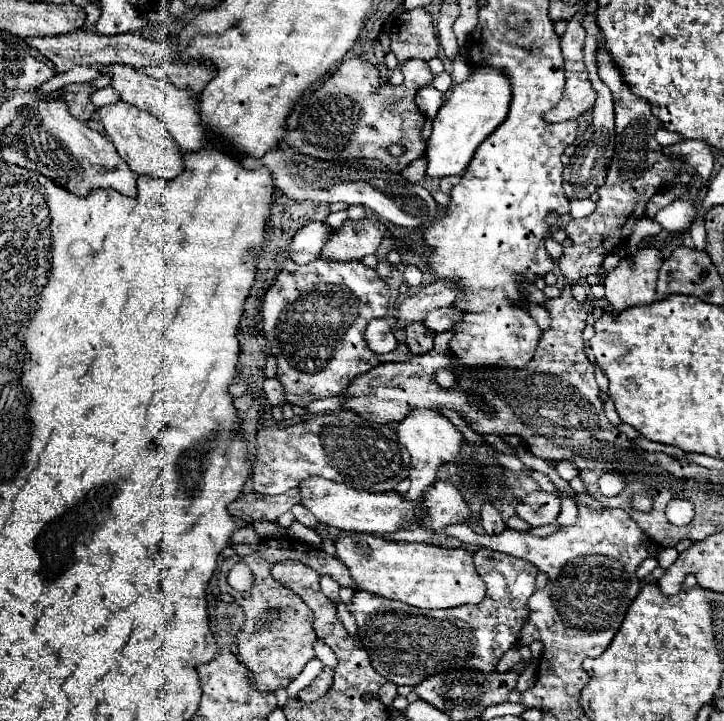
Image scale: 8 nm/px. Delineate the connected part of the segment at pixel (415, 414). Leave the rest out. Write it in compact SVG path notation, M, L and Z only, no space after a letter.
M431 409L411 411L397 425L397 437L407 447L407 451L411 453L411 469L409 469L411 489L407 491L409 499L415 499L415 497L421 495L421 491L429 489L429 485L435 481L437 467L443 465L443 463L459 461L461 459L461 451L465 447L465 439L455 429L455 425L447 417L443 417L443 415L439 415L437 411L431 411Z

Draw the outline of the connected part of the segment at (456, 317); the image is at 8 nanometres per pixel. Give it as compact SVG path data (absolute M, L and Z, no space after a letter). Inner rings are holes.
M451 305L451 307L441 307L441 309L435 309L435 311L431 311L425 319L423 319L423 323L425 323L425 327L427 329L431 329L431 331L435 331L435 333L441 333L441 331L449 331L449 329L453 329L453 325L455 323L459 323L461 319L463 319L463 311L461 309L457 309L455 305Z

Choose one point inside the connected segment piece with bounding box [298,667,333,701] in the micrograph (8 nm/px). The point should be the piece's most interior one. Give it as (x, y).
(318, 688)

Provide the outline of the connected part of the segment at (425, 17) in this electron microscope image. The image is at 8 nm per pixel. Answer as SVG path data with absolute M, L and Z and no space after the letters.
M425 9L403 11L393 19L391 25L391 51L397 55L397 61L423 59L429 61L437 55L437 35L433 19Z

